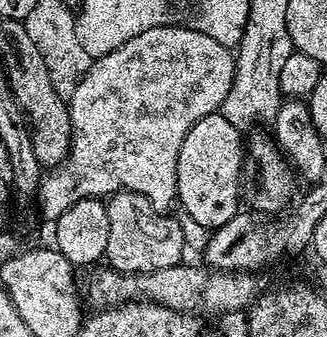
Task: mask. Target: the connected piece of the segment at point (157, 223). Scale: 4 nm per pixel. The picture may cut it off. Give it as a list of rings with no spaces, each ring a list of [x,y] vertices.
[[[119,190],[109,197],[106,209],[110,215],[110,234],[108,236],[108,246],[106,247],[105,259],[110,260],[109,267],[113,271],[119,274],[149,274],[152,272],[159,272],[160,270],[168,270],[169,268],[175,268],[178,264],[183,263],[184,257],[182,256],[186,252],[186,236],[182,233],[182,228],[174,220],[169,220],[169,215],[163,214],[159,209],[153,208],[150,204],[150,200],[146,196],[141,196],[138,192],[127,192],[125,190]]]

